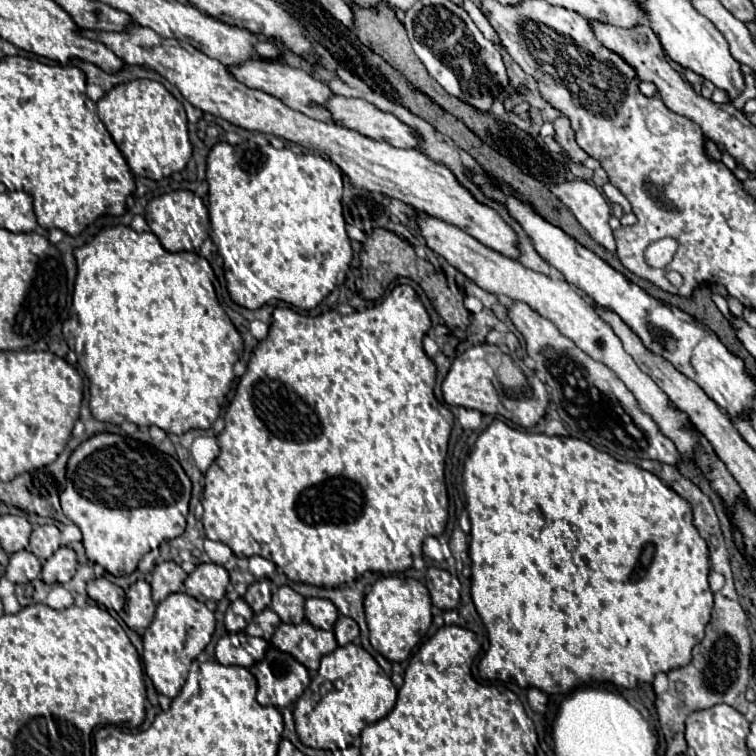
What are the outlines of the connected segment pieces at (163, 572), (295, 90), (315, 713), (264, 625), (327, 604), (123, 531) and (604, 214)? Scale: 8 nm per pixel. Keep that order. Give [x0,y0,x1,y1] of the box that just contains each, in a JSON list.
[[151,562,187,604],[229,60,333,122],[295,644,397,750],[245,608,281,642],[305,598,339,630],[61,434,191,576],[549,180,615,252]]

